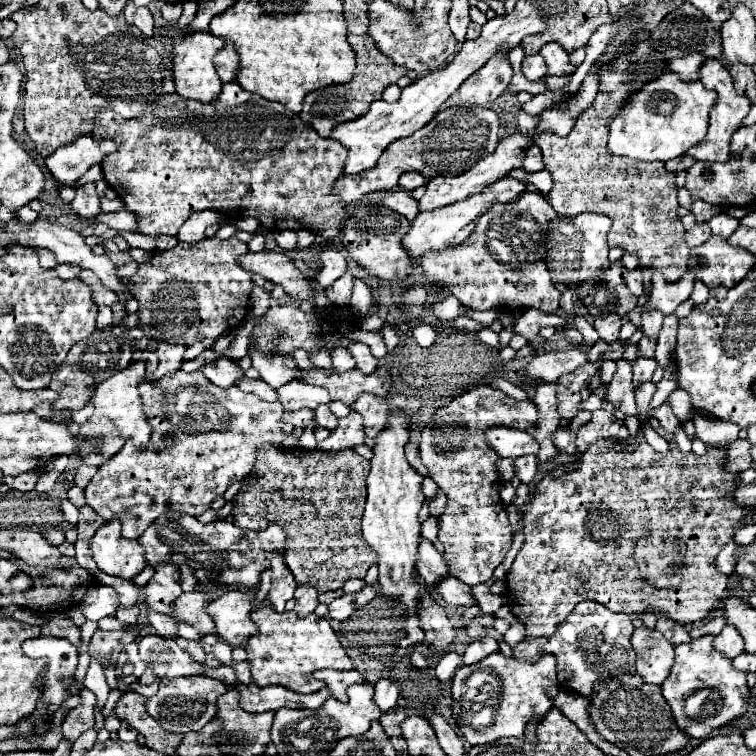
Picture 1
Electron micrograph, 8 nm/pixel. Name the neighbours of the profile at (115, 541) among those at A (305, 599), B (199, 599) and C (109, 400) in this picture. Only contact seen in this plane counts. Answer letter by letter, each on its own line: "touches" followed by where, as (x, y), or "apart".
A: apart
B: apart
C: apart

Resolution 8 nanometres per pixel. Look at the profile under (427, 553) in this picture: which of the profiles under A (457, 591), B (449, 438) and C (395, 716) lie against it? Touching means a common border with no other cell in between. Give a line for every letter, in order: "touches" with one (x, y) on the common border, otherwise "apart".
A: touches (440, 580)
B: touches (446, 563)
C: apart

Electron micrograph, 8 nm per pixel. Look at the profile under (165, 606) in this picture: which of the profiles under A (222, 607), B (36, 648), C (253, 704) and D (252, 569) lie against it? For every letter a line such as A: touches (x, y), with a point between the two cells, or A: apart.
A: apart
B: apart
C: apart
D: touches (166, 562)

